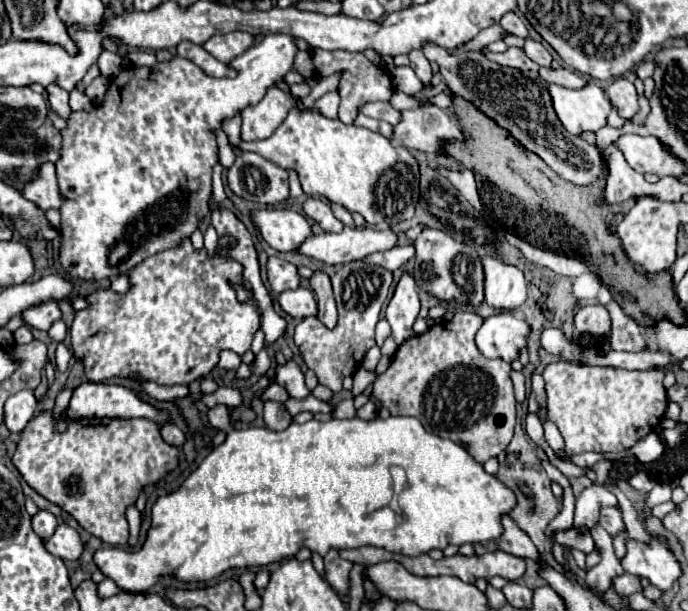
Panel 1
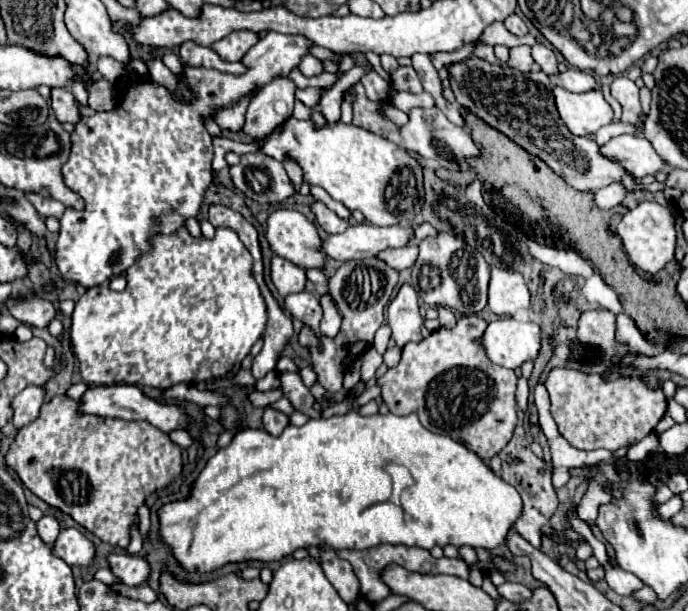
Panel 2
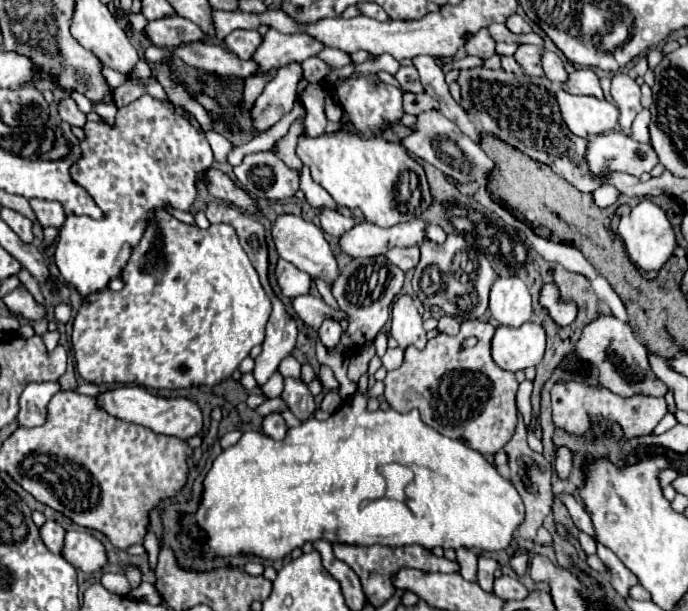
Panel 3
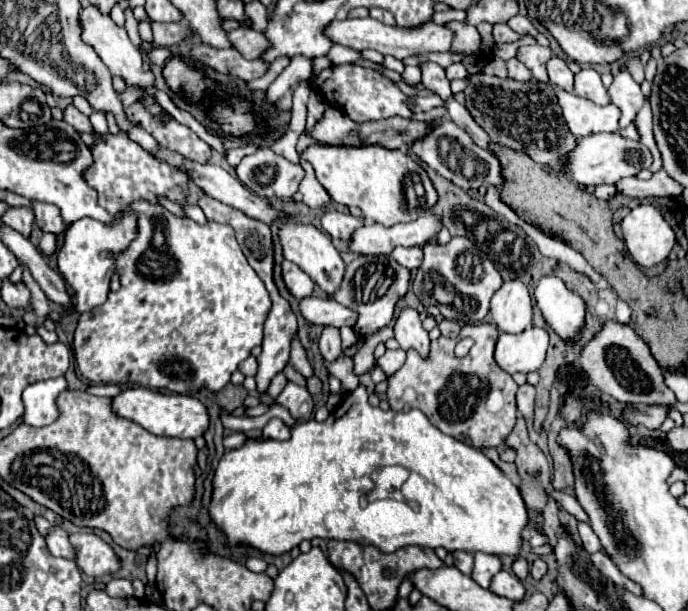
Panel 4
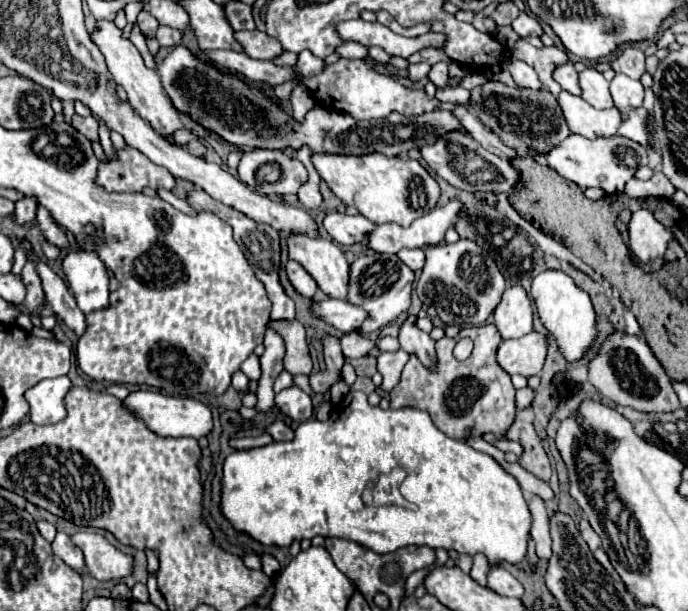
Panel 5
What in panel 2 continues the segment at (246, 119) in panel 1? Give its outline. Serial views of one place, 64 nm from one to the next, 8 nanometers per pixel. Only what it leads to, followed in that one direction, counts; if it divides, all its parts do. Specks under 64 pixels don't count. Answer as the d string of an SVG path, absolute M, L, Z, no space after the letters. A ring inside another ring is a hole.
M276 78L256 92L246 110L242 132L250 138L266 138L294 110L296 86L288 78Z

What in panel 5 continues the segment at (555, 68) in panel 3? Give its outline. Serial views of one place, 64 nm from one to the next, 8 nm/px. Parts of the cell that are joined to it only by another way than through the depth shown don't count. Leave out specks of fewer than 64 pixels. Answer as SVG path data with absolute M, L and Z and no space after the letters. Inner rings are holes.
M572 62L556 66L556 68L554 68L554 72L552 72L552 76L554 76L554 80L556 80L556 82L562 86L562 90L566 90L566 92L570 92L570 94L580 96L578 74L576 74L576 70L574 70Z

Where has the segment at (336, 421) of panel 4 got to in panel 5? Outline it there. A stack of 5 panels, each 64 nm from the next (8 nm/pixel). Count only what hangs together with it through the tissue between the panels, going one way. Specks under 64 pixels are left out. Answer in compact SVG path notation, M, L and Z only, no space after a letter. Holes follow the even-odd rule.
M350 390L348 396L346 396L346 410L344 406L336 406L330 414L330 418L326 422L320 422L320 420L306 420L302 422L298 428L296 428L296 436L294 440L290 442L272 442L272 444L266 444L266 446L258 446L258 448L250 448L250 450L236 450L232 452L230 456L226 456L224 460L224 466L222 466L222 494L220 494L220 512L222 516L230 522L230 526L236 530L236 532L246 532L250 538L254 538L256 542L264 544L264 546L278 546L278 548L288 548L294 540L312 540L314 536L332 536L332 538L342 538L342 540L354 540L358 544L364 544L366 548L374 550L374 552L380 552L380 554L386 554L386 552L394 552L396 548L404 548L404 546L430 546L430 548L446 548L446 550L456 550L456 552L464 552L464 554L486 554L490 562L512 562L512 564L520 564L522 558L526 556L526 544L528 544L528 532L530 532L530 524L532 524L532 518L530 518L530 510L524 502L524 496L522 496L522 490L518 486L518 482L502 470L502 466L490 458L488 454L482 454L474 448L470 448L466 442L462 440L454 440L450 436L446 436L444 432L440 432L430 416L422 410L416 410L416 408L400 408L400 410L382 410L380 406L370 406L368 400L366 400L366 394L360 392L360 390ZM392 468L404 468L408 472L408 492L404 492L404 496L408 496L406 500L418 504L418 510L416 512L410 512L410 520L412 520L412 526L408 524L408 514L404 512L394 512L390 520L380 520L380 518L368 518L368 514L372 512L374 516L374 510L368 510L366 512L366 506L362 502L362 490L364 486L368 484L368 480L374 480L376 474L386 474L390 472Z

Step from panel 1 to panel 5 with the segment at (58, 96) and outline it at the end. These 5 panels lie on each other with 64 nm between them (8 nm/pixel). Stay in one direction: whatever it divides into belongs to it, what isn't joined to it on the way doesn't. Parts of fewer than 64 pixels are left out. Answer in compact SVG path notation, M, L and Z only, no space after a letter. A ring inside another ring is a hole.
M74 114L72 116L72 120L70 120L70 124L80 132L80 134L84 134L88 140L98 140L98 122L96 122L96 118L94 116L78 116L78 114Z

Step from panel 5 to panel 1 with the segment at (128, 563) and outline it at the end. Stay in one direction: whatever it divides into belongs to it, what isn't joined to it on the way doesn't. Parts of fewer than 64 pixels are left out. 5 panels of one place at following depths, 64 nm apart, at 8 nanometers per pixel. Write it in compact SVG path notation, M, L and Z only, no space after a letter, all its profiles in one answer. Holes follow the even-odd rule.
M60 524L56 532L48 540L44 540L44 548L62 560L76 560L82 554L84 546L74 528Z

